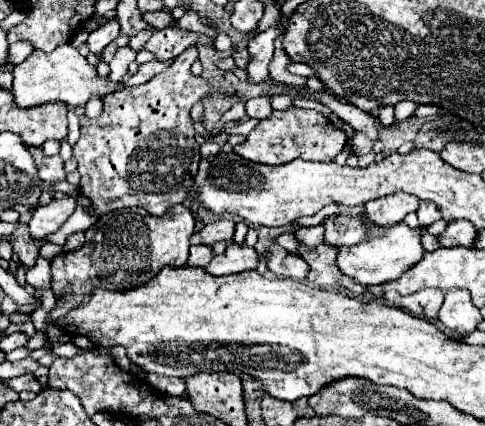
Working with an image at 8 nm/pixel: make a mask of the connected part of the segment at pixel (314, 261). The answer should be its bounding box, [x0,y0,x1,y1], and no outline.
[298,243,365,295]

